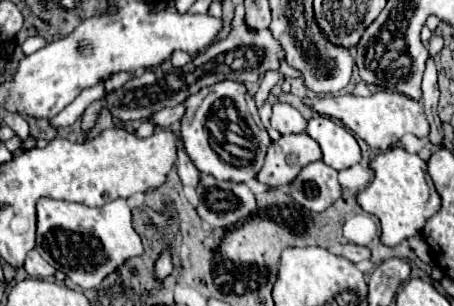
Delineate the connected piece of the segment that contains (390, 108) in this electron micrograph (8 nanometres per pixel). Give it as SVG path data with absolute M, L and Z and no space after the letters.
M378 91L370 97L356 97L352 93L326 95L326 97L320 97L318 101L314 101L310 107L318 115L326 115L326 117L334 117L334 119L342 121L360 139L364 139L370 145L370 149L374 149L374 151L386 151L386 149L394 147L402 139L404 133L414 133L416 137L426 137L428 129L430 129L422 103L406 97L404 93L396 93L396 91Z

